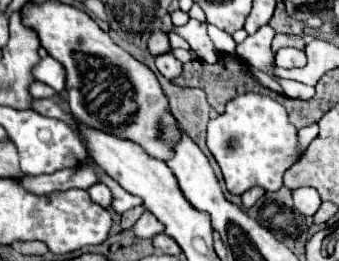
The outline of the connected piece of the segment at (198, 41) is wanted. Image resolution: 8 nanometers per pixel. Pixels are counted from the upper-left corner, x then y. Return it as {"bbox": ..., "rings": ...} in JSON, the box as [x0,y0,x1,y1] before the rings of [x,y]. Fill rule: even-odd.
{"bbox":[174,20,220,64],"rings":[[[188,20],[186,26],[174,28],[174,32],[178,32],[188,44],[190,48],[196,52],[196,56],[208,64],[218,62],[220,52],[214,48],[208,32],[206,32],[206,24],[198,22],[198,20]]]}

